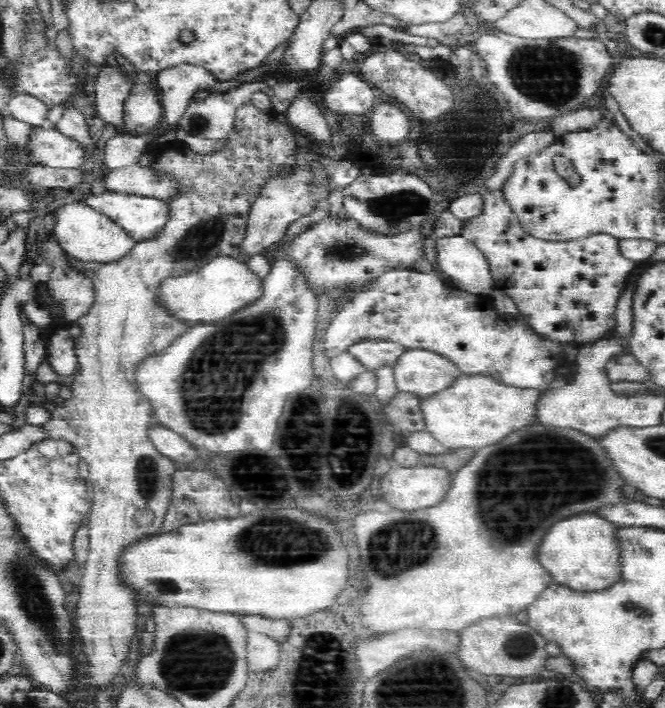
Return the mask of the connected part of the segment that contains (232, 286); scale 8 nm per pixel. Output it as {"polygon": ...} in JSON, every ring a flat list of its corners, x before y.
{"polygon":[[214,258,202,271,166,282,161,296,169,310,178,314,178,318,190,322,218,322,255,306,256,302,265,297,264,286,265,278,254,274,242,259]]}

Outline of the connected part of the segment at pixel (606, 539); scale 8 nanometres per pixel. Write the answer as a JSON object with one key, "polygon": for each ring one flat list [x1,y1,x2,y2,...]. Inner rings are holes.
{"polygon":[[582,514,562,520,542,540,538,560,550,570,554,583,568,585,574,592,608,590,622,581,621,530,600,514]]}

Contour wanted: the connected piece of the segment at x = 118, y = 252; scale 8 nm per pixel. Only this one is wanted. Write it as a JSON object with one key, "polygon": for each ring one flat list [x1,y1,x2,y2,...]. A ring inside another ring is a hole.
{"polygon":[[80,201,59,203,55,207,56,224,54,232,60,245,74,259,86,262,97,262,101,265,124,261,137,246,136,240,127,230,116,224,111,218]]}

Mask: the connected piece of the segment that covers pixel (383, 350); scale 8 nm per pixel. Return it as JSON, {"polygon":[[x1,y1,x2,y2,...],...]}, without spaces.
{"polygon":[[369,340,352,346,348,351,364,363,366,368,376,372,376,370,382,370,382,368,396,366,408,350,407,346,397,342]]}

